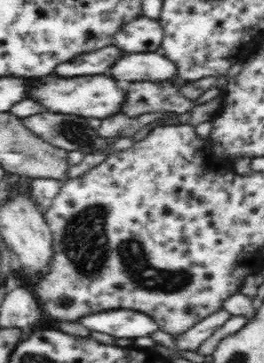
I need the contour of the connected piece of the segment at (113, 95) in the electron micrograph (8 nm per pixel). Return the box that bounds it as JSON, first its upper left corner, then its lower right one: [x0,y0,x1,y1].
[26,74,125,120]

